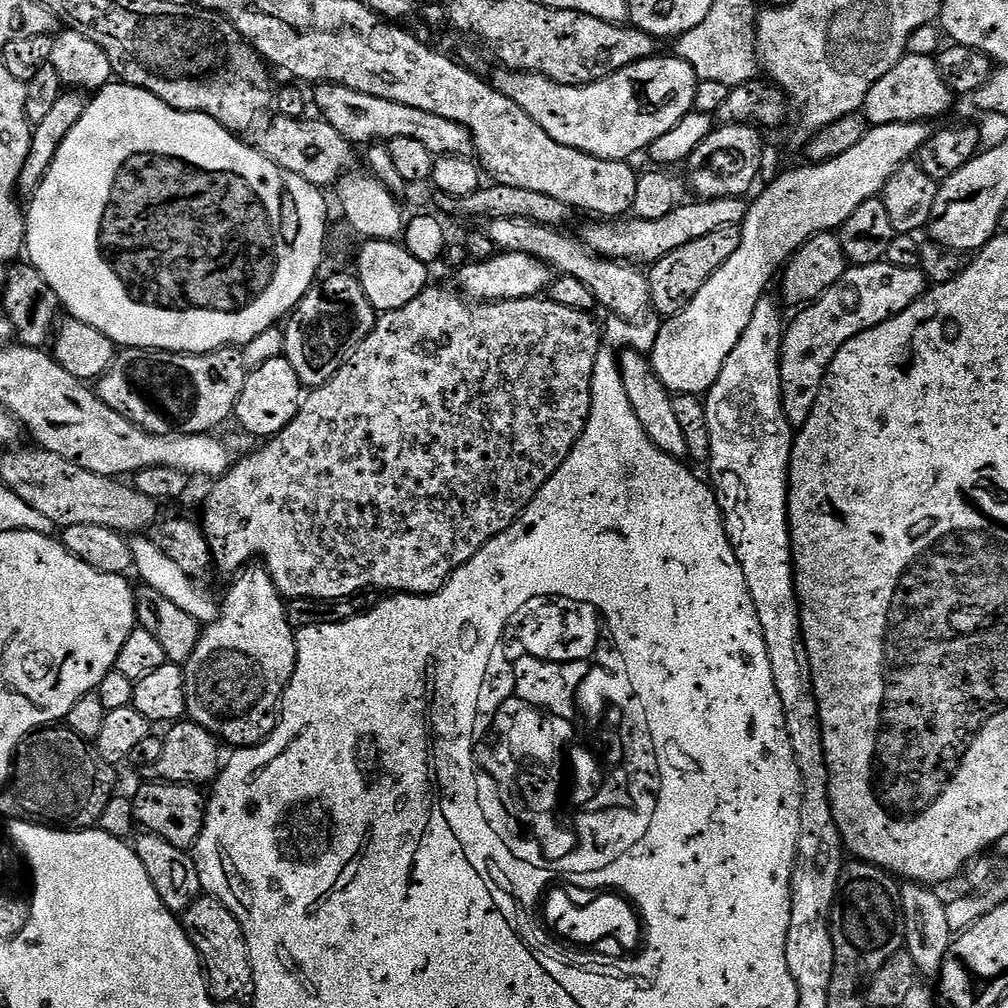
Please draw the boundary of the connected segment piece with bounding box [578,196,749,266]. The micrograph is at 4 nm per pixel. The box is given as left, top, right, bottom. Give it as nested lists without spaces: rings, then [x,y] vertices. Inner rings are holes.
[[[739,196],[717,200],[697,199],[695,203],[682,202],[674,210],[670,210],[670,214],[657,220],[596,218],[593,219],[593,224],[586,225],[581,232],[578,232],[578,238],[596,256],[651,266],[662,258],[666,258],[670,250],[678,250],[678,246],[686,246],[686,242],[695,242],[697,238],[703,238],[705,234],[714,234],[714,230],[722,226],[743,224],[749,206],[749,201]],[[636,260],[641,260],[641,262]]]

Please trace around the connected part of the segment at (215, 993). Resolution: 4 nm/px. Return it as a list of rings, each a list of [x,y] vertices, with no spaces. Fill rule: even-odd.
[[[202,894],[182,914],[184,932],[200,955],[208,994],[217,1005],[244,1004],[254,997],[254,974],[250,966],[250,950],[238,918],[217,896]]]

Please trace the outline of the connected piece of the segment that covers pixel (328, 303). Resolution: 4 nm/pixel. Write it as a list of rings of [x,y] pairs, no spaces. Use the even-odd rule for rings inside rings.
[[[351,271],[335,272],[332,276],[324,276],[317,279],[287,317],[286,327],[283,329],[283,356],[288,359],[290,366],[294,366],[294,374],[298,374],[301,385],[305,389],[320,388],[346,363],[350,353],[371,334],[377,319],[376,308],[370,306],[370,298],[366,298],[360,279]]]

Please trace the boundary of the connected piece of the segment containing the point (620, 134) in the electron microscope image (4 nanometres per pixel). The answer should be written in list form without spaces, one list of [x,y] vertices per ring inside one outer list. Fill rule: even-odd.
[[[657,54],[648,60],[626,66],[617,72],[611,72],[606,78],[602,78],[593,84],[582,86],[566,86],[546,78],[542,74],[533,72],[514,72],[511,70],[499,70],[490,76],[492,87],[498,89],[510,102],[522,106],[554,142],[562,146],[570,146],[574,150],[582,150],[594,158],[603,160],[631,161],[632,156],[643,153],[655,140],[662,138],[666,130],[674,130],[681,118],[693,111],[692,103],[696,93],[698,79],[690,62],[681,60],[675,54],[663,56]]]

